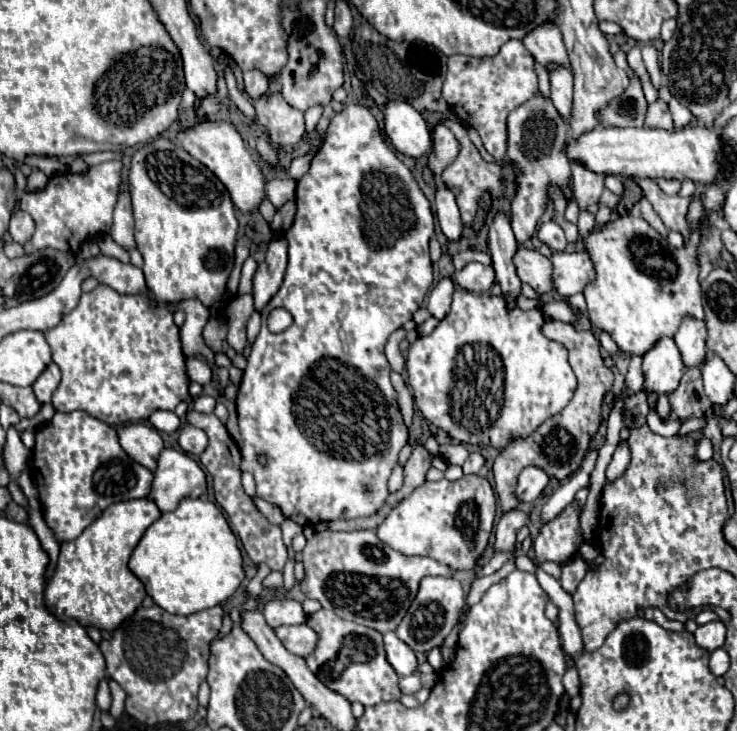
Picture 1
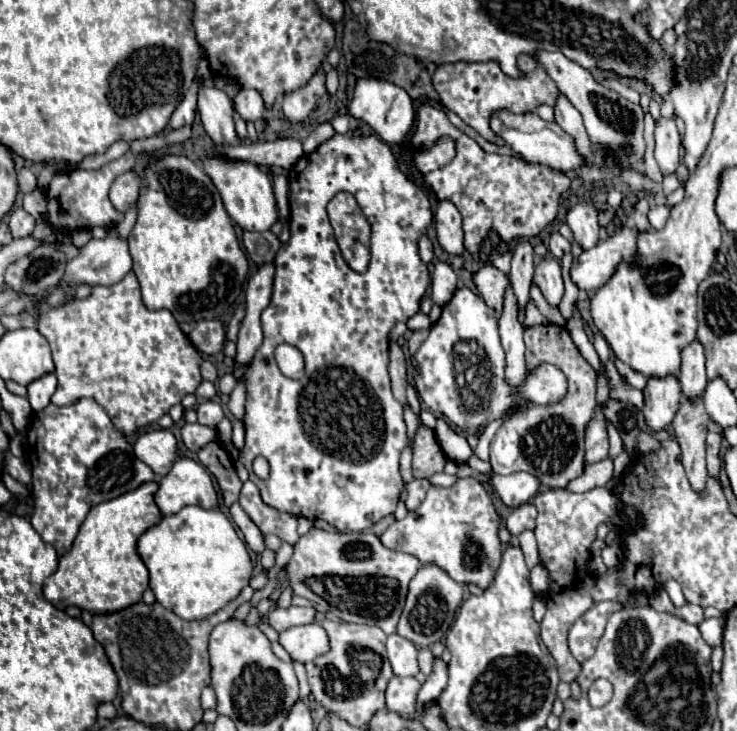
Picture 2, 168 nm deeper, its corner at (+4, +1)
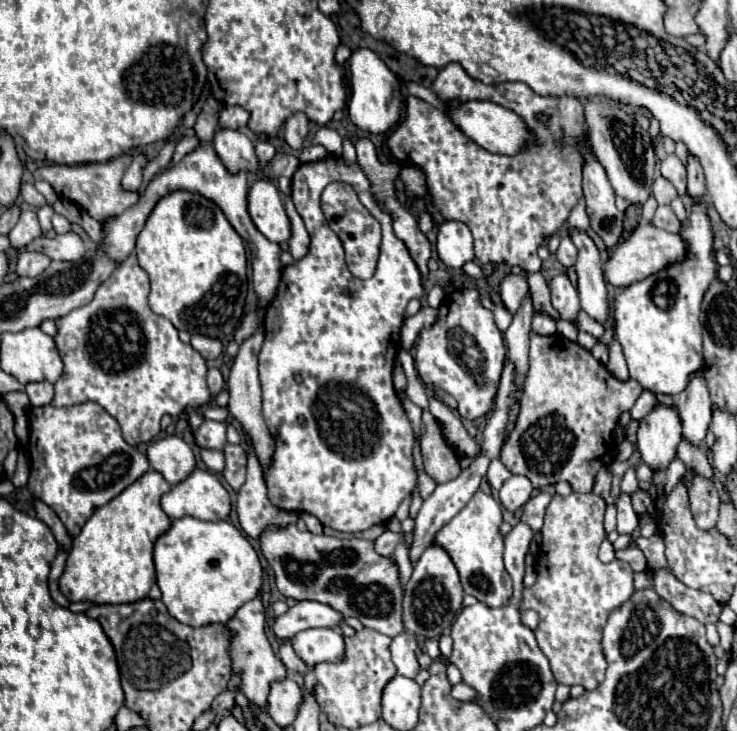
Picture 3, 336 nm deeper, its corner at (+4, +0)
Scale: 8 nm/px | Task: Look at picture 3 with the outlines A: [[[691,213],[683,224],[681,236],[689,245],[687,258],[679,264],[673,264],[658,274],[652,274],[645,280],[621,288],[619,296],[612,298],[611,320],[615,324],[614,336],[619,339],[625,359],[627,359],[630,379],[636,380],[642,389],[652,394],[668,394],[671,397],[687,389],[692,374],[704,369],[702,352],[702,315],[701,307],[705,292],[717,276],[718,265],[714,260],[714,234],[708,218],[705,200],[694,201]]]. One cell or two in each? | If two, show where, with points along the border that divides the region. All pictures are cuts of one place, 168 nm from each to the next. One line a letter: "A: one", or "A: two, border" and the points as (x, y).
A: one

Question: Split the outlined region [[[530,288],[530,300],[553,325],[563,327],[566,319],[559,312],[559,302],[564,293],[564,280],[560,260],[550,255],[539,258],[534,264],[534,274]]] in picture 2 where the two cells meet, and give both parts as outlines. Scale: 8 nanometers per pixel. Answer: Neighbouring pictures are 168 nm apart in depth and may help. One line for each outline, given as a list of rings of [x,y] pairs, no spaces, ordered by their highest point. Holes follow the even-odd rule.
[[[550,255],[539,258],[534,264],[532,286],[537,286],[547,303],[558,308],[564,293],[564,280],[560,260]]]
[[[537,286],[530,288],[530,300],[535,302],[535,305],[537,305],[539,311],[541,311],[541,314],[547,318],[549,323],[553,325],[560,325],[560,327],[563,327],[566,324],[566,319],[564,319],[561,312],[559,312],[559,308],[549,305],[547,300],[545,300],[543,295],[540,293],[540,289],[538,289]]]

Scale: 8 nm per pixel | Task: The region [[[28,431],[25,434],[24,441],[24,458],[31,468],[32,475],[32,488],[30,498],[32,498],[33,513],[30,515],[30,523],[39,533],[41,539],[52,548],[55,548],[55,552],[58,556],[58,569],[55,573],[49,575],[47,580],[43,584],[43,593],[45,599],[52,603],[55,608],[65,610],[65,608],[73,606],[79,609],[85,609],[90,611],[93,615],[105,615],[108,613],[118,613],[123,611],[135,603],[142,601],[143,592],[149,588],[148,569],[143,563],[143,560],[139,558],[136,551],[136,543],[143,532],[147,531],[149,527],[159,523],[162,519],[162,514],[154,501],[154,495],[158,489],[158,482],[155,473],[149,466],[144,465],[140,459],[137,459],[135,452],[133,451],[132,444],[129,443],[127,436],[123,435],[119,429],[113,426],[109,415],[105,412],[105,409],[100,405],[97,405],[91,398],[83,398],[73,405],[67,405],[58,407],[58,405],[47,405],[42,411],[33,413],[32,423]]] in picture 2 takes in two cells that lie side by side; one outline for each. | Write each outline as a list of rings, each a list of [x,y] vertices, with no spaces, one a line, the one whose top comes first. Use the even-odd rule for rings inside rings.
[[[83,398],[73,405],[58,407],[47,405],[42,411],[33,413],[32,423],[25,434],[24,458],[31,468],[33,513],[30,523],[41,539],[52,548],[57,556],[63,556],[71,549],[79,528],[95,504],[110,501],[125,493],[138,489],[140,485],[157,481],[149,466],[137,459],[127,436],[113,426],[105,409],[91,398]]]
[[[151,481],[140,485],[135,491],[92,507],[79,528],[71,549],[67,550],[63,556],[58,556],[58,569],[44,581],[43,593],[49,603],[60,610],[65,610],[71,605],[90,611],[93,615],[105,615],[118,613],[118,611],[123,611],[123,609],[142,601],[143,592],[149,588],[149,577],[148,569],[136,551],[136,543],[143,532],[162,519],[161,511],[154,501],[157,489],[158,482]]]

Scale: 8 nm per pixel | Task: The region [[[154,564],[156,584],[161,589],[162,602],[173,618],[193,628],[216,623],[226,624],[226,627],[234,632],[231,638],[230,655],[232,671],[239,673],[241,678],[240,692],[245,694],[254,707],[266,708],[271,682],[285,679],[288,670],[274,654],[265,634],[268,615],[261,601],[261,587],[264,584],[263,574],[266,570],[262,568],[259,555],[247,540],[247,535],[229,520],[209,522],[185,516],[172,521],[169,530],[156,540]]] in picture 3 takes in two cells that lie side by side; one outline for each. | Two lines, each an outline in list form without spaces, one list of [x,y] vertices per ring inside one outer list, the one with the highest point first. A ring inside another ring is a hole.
[[[185,516],[179,520],[172,521],[169,530],[159,536],[158,540],[155,542],[154,547],[154,564],[156,568],[156,584],[158,584],[162,593],[162,602],[167,607],[169,614],[182,622],[182,624],[187,624],[188,626],[193,626],[193,628],[207,626],[208,624],[226,624],[231,618],[235,617],[235,614],[239,611],[241,606],[245,603],[254,600],[257,596],[260,596],[262,591],[261,587],[263,586],[263,574],[266,570],[262,568],[261,562],[259,560],[259,555],[255,548],[247,540],[247,535],[243,533],[242,529],[236,528],[231,521],[219,521],[219,522],[209,522],[203,520],[197,520],[197,518],[192,518],[192,516]]]
[[[261,595],[257,596],[254,600],[250,600],[250,602],[241,606],[235,617],[226,622],[226,627],[234,632],[233,638],[231,638],[230,655],[232,671],[239,673],[241,678],[240,692],[245,694],[254,707],[266,708],[271,682],[285,679],[288,675],[288,670],[278,656],[274,654],[265,634],[268,615],[261,599]]]

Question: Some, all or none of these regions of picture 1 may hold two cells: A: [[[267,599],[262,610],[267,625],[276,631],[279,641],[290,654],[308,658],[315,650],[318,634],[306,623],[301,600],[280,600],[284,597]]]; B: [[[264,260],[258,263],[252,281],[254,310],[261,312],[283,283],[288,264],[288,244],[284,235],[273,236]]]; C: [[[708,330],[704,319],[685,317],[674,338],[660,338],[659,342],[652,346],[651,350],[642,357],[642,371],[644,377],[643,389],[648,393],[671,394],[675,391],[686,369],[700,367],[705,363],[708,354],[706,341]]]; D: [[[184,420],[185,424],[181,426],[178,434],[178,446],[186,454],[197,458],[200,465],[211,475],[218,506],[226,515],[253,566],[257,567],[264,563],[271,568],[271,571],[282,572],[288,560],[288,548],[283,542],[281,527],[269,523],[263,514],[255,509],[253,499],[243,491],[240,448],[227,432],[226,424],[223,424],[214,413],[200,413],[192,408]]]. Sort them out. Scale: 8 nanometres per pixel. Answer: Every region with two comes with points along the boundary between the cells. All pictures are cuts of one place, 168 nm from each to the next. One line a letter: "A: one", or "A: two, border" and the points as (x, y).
A: two, border (305, 623), (280, 625), (275, 630)
B: one
C: two, border (674, 338), (674, 344), (686, 368)
D: two, border (185, 422), (190, 422), (201, 429), (207, 437), (206, 446), (197, 458)

